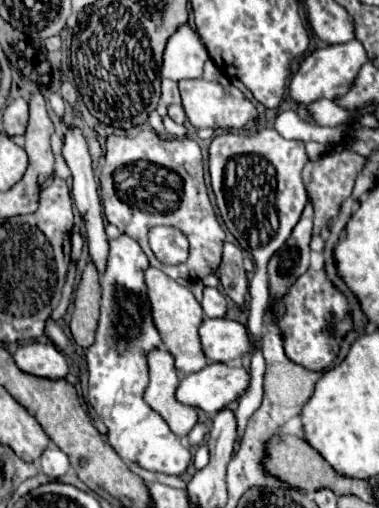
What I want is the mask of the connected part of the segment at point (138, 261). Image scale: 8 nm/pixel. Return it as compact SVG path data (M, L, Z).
M124 233L116 239L108 239L108 245L108 263L106 271L102 273L102 311L96 339L86 349L86 363L90 373L88 401L108 427L108 443L124 461L136 463L142 469L154 473L182 475L192 461L190 451L180 443L180 437L170 431L162 415L144 401L144 391L148 387L146 357L162 343L160 333L152 321L144 283L148 257L140 245Z

